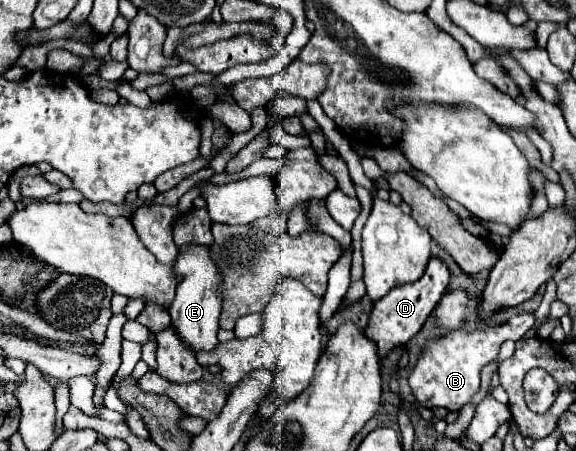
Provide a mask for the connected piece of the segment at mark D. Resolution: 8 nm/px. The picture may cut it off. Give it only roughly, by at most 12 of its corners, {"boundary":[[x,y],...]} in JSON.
{"boundary":[[433,256],[417,282],[373,304],[365,332],[379,354],[421,330],[447,292],[449,266]]}

